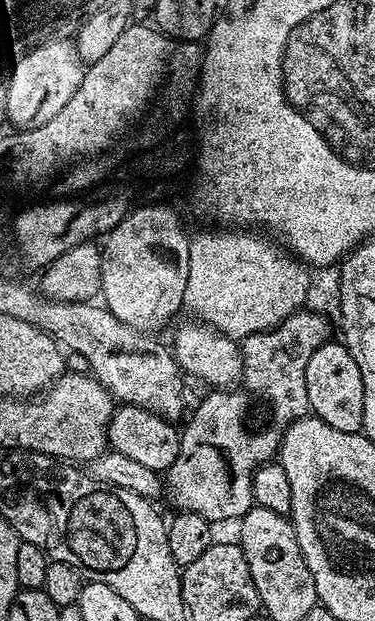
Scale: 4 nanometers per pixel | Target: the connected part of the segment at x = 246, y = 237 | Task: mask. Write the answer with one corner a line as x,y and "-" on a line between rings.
222,230
226,231
202,231
190,240
184,307
194,314
191,316
241,341
252,333
279,327
288,316
307,306
312,271
297,255
257,230

